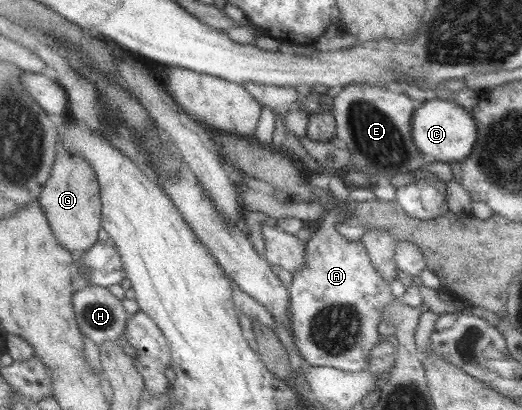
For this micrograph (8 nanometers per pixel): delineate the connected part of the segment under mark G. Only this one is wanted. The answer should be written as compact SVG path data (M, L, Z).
M59 147L50 178L37 198L56 240L74 255L87 251L99 242L102 212L100 189L94 169L77 152Z

